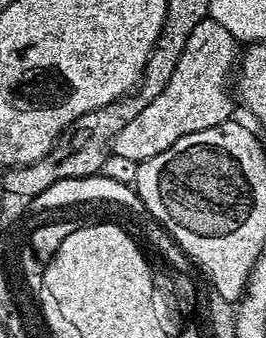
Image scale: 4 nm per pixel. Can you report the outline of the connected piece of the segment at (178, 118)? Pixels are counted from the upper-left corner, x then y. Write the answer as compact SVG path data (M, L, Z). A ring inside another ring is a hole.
M208 18L198 23L184 46L184 54L180 54L180 62L176 62L176 74L168 78L165 90L158 97L152 98L152 102L148 102L148 106L144 106L144 110L140 110L140 114L136 114L136 118L132 118L132 122L128 122L128 126L124 126L120 134L116 134L113 155L120 160L135 162L156 158L156 154L168 150L172 142L180 142L184 134L196 134L196 130L212 130L225 120L231 119L235 115L234 104L236 108L236 100L232 95L232 73L239 60L239 41L235 40L232 34L228 34L228 30L220 26L220 22Z

